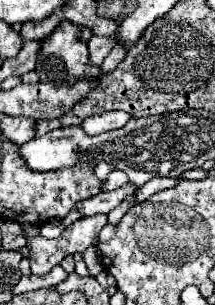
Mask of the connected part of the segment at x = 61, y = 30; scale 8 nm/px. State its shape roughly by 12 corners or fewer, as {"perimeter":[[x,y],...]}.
{"perimeter":[[63,19],[37,57],[43,83],[99,77],[81,25]]}

